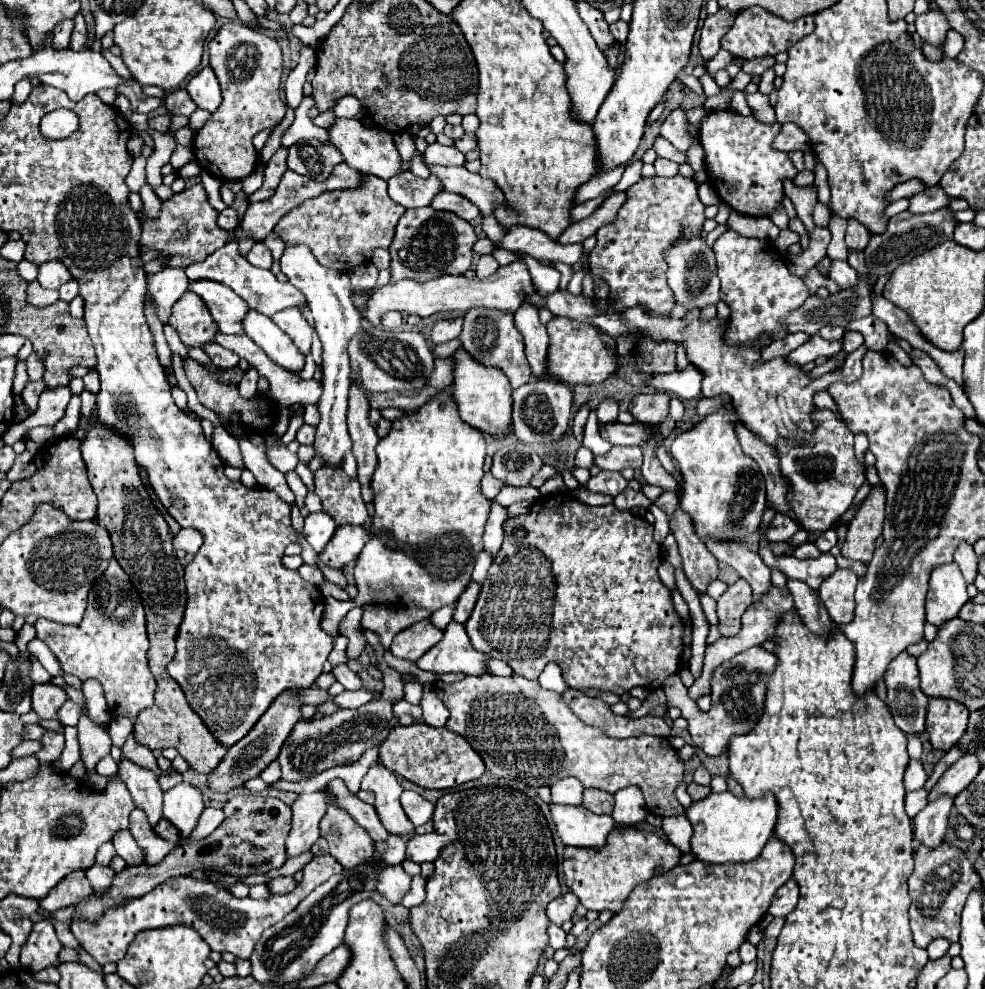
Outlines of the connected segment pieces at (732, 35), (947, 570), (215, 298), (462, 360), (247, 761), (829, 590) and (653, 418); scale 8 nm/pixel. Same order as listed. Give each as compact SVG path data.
M751 6L747 10L743 10L743 12L737 12L733 26L721 38L721 48L731 52L735 58L743 58L743 60L757 58L757 56L777 56L779 52L785 52L797 40L805 38L811 32L813 32L813 16L803 16L799 20L785 22L779 16L767 12L765 8Z
M955 562L941 564L939 568L931 570L927 600L925 600L927 622L941 626L945 620L955 618L959 608L967 600L969 600L967 586Z
M193 280L189 282L189 290L195 292L209 308L213 320L219 330L225 334L241 334L241 320L249 306L225 284L215 280Z
M457 348L451 356L455 360L455 380L453 380L453 398L457 402L461 418L487 434L503 436L511 426L511 384L507 384L507 376L499 372L499 368L483 368L479 360L471 360L463 348Z
M287 690L281 696L277 696L277 700L273 700L271 708L259 718L259 724L255 724L255 728L251 728L251 732L247 736L243 736L243 740L239 740L239 744L233 744L227 750L225 758L221 760L221 764L215 768L215 772L209 776L209 782L207 782L213 792L229 792L235 786L243 786L249 778L259 776L277 758L281 744L293 730L295 722L301 720L301 714L299 714L301 704L291 698L293 692L295 690Z
M837 570L819 588L821 602L825 604L831 620L839 626L845 626L853 620L855 586L857 586L857 576L851 570Z
M653 392L653 394L639 394L631 400L629 412L641 424L659 426L669 416L669 394Z

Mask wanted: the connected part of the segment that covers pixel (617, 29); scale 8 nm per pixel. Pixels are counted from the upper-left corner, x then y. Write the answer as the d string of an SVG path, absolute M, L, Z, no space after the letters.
M617 20L615 24L611 24L609 26L611 28L611 34L613 34L613 38L617 40L617 42L625 42L627 40L627 32L629 32L629 24L627 22L623 22L623 20Z

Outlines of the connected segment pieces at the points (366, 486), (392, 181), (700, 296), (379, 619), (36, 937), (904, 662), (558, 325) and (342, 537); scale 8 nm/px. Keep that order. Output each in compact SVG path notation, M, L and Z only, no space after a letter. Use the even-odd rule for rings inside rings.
M359 384L351 386L347 426L349 426L351 440L353 440L353 454L355 454L357 464L359 464L357 480L361 482L363 500L371 502L373 500L371 476L373 476L375 466L377 466L375 446L379 444L379 436L375 434L375 428L369 424L369 400L367 400L367 394L369 392L365 388L359 388Z
M401 172L387 180L389 196L405 208L421 208L429 206L433 196L443 192L441 180L431 174L429 178L415 178L411 172Z
M701 236L691 238L691 240L679 240L667 250L667 280L671 290L675 292L675 298L681 306L685 306L687 312L693 308L707 308L707 306L717 306L719 304L719 278L717 278L717 266L715 266L715 254L713 250L705 244Z
M363 606L363 618L361 626L363 630L369 630L379 636L379 642L385 650L389 650L391 640L397 632L409 628L411 624L429 618L431 612L415 606L407 606L405 610L401 608L391 608L391 606Z
M51 920L35 922L27 942L21 948L21 966L31 972L37 972L51 964L57 966L59 950L61 950L61 942L55 934L53 922Z
M901 652L885 672L887 700L895 724L905 734L921 734L925 730L925 712L929 698L919 688L919 672L915 656Z
M551 318L547 322L547 334L551 336L551 348L547 354L547 372L555 376L555 380L579 386L579 384L599 384L607 376L611 376L617 368L617 356L601 342L595 328L591 324L579 324L567 318Z
M339 526L333 538L329 540L327 548L323 548L323 552L319 554L319 558L329 568L341 570L359 556L367 540L369 534L365 534L363 526Z

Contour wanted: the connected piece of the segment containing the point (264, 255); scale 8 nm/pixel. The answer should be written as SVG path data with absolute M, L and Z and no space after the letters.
M257 242L253 248L251 248L251 252L247 254L247 260L253 264L253 266L257 266L257 268L271 268L271 264L273 264L273 258L271 258L271 250L263 244L263 242Z

